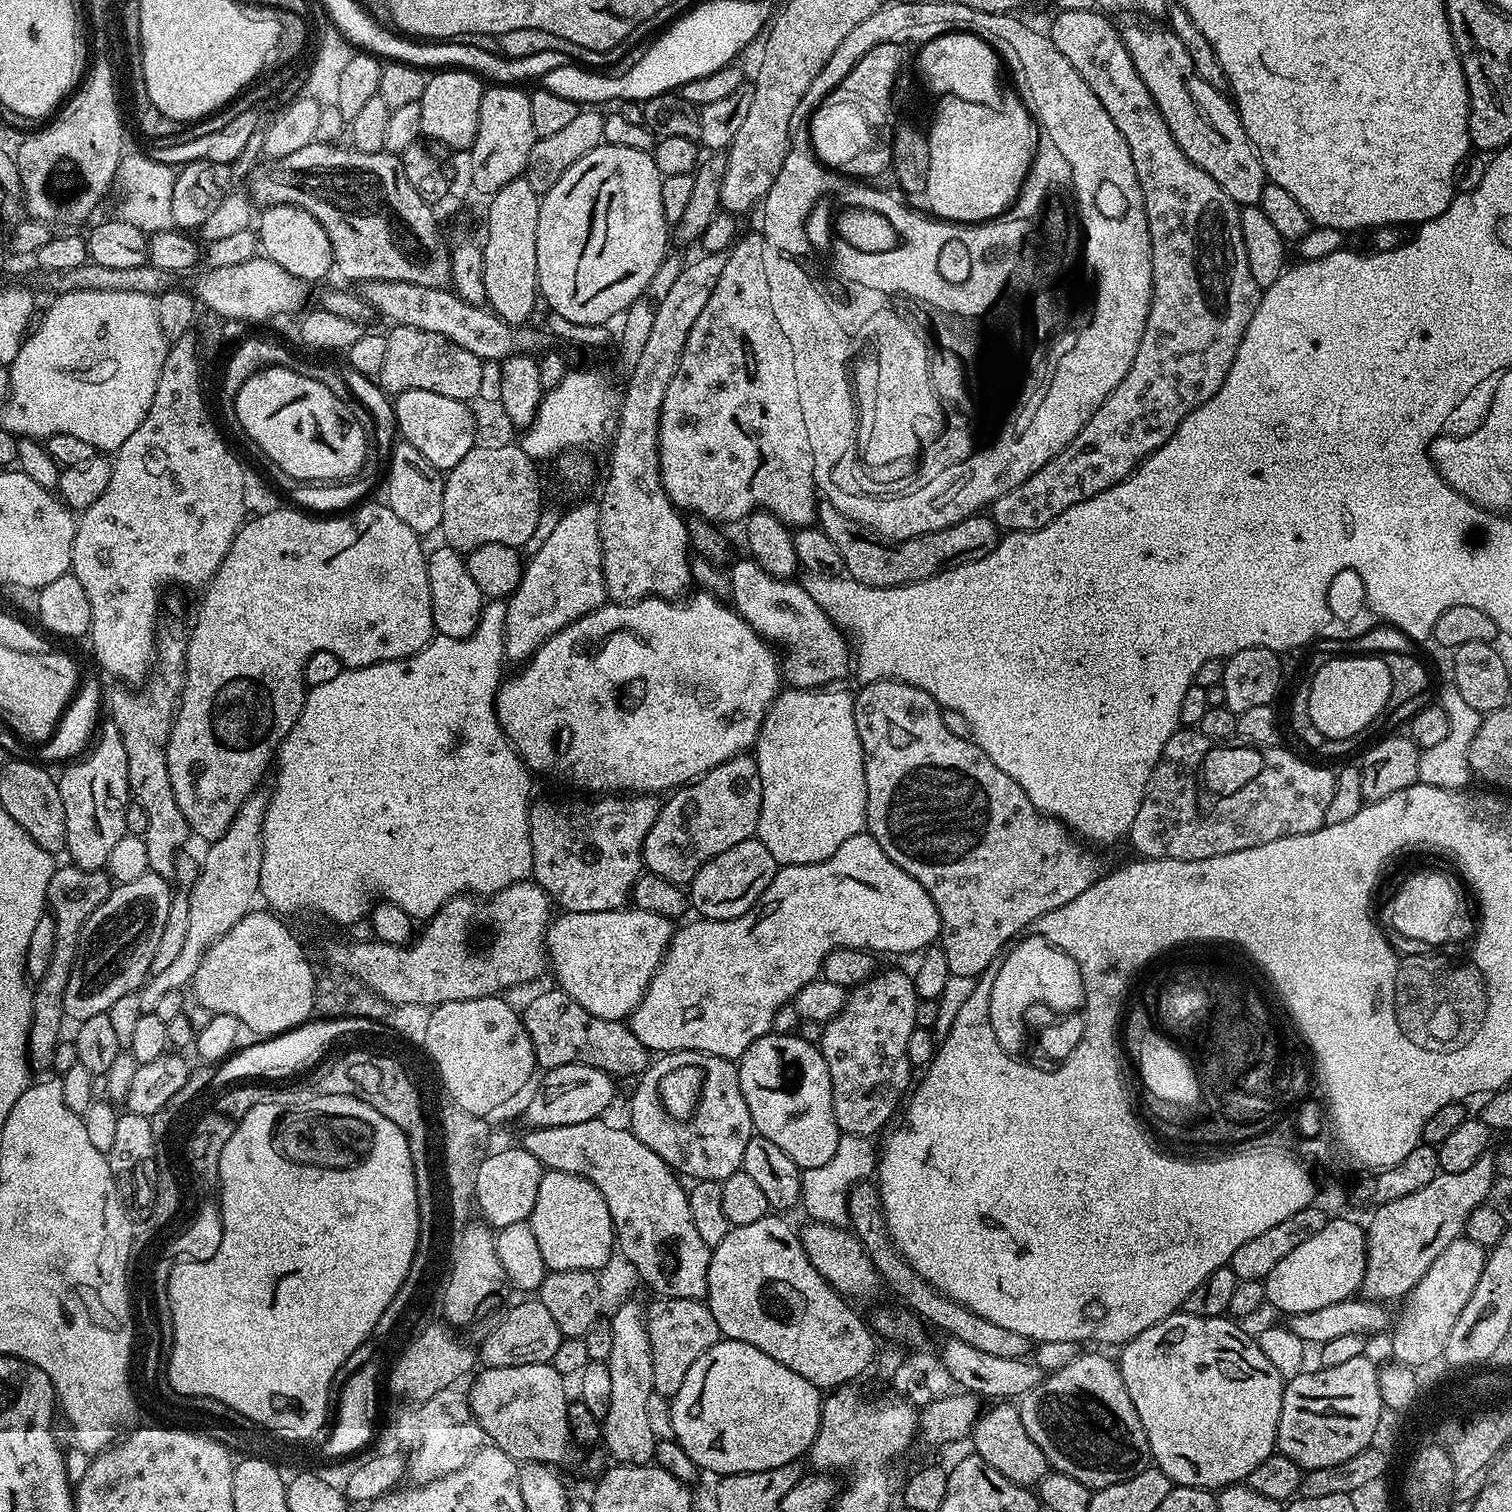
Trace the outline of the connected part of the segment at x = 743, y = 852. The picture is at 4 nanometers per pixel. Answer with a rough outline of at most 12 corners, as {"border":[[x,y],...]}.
{"border":[[759,838],[698,870],[690,904],[705,920],[746,914],[776,876]]}

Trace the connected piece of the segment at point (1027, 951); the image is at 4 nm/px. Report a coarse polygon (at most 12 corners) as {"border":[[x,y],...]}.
{"border":[[1028,934],[1003,957],[990,992],[991,1029],[1019,1053],[1026,1014],[1084,1005],[1074,958]]}

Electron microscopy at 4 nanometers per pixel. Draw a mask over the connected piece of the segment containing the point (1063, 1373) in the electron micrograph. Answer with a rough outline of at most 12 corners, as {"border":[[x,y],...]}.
{"border":[[1081,1351],[1019,1397],[1049,1469],[1095,1490],[1150,1467],[1119,1363]]}

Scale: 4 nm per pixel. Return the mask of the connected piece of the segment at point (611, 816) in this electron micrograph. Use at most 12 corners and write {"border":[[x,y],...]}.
{"border":[[652,794],[528,809],[531,879],[564,912],[623,908]]}

